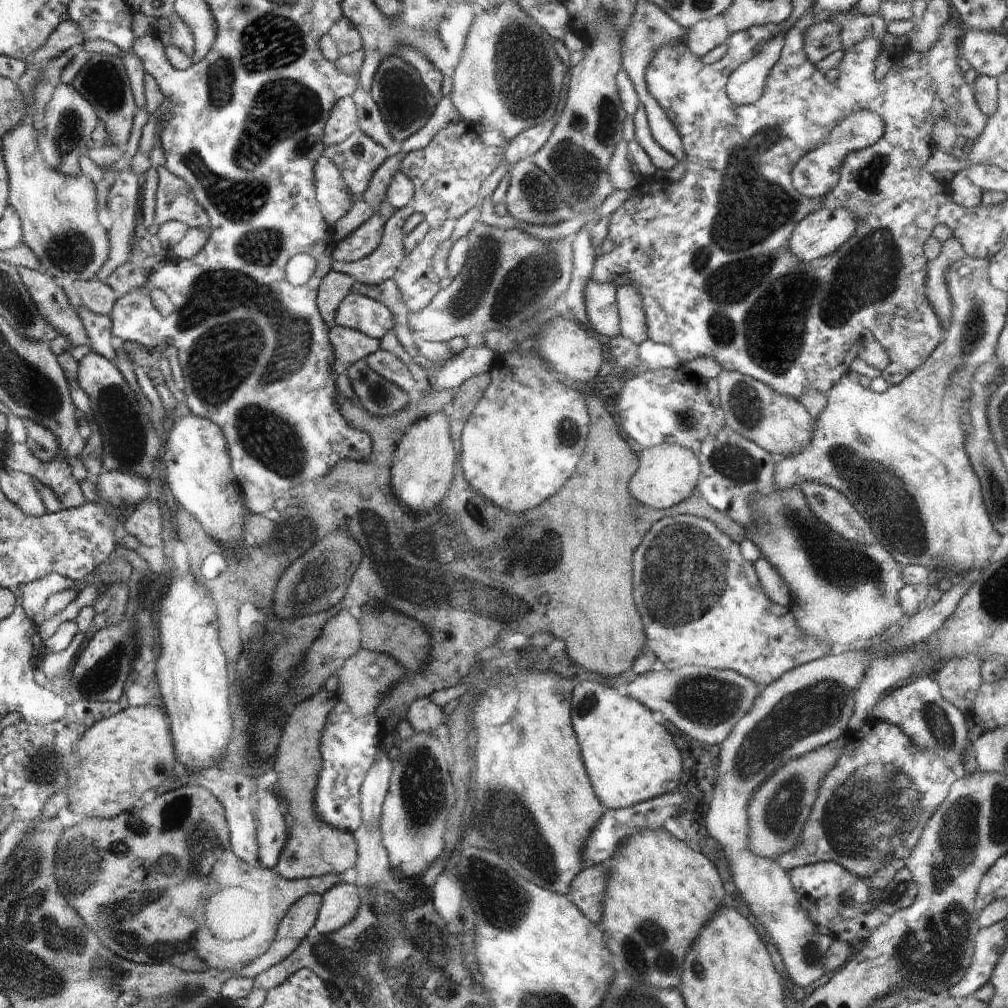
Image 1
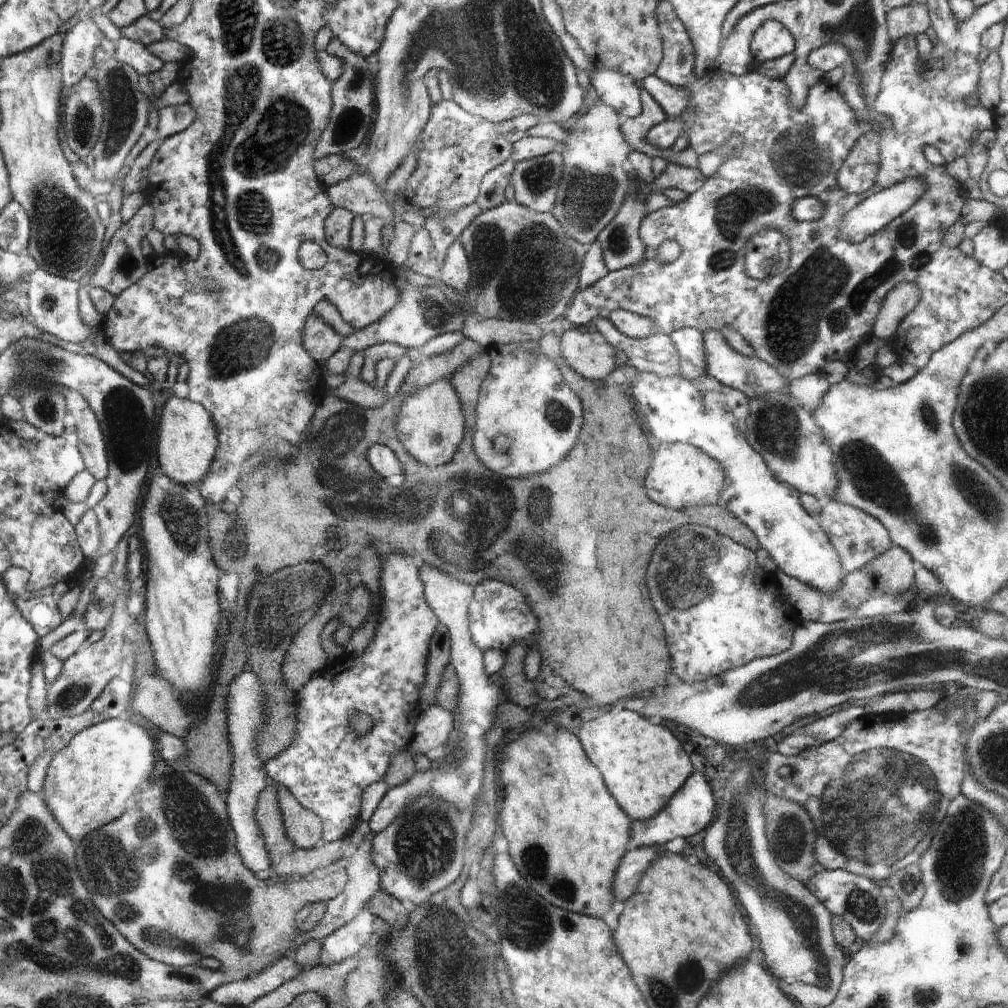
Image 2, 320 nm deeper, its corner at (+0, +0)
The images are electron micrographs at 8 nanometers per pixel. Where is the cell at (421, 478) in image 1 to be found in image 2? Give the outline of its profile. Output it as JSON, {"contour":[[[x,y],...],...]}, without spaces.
{"contour":[[[450,376],[435,380],[407,396],[395,422],[395,431],[402,446],[427,467],[437,467],[453,459],[466,427],[461,402]]]}

